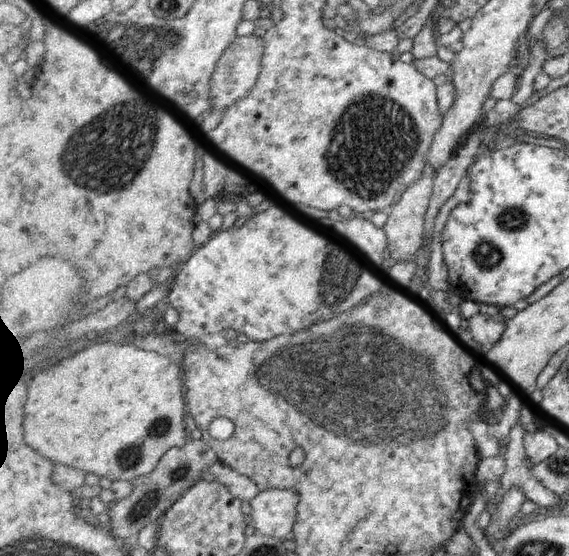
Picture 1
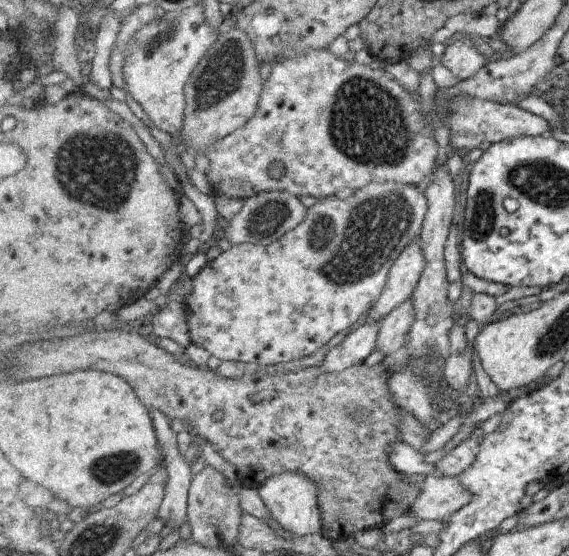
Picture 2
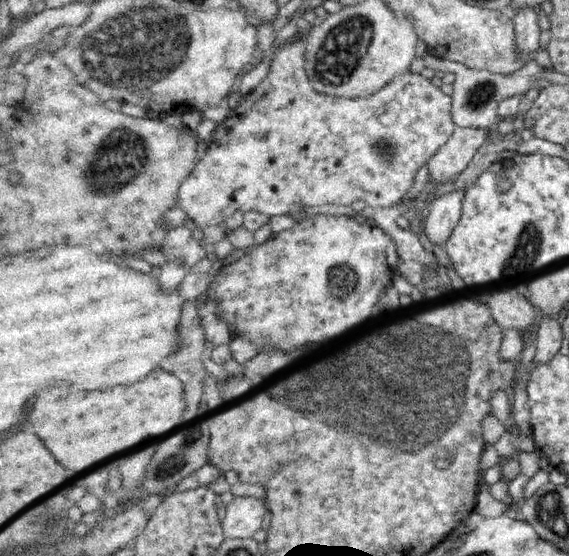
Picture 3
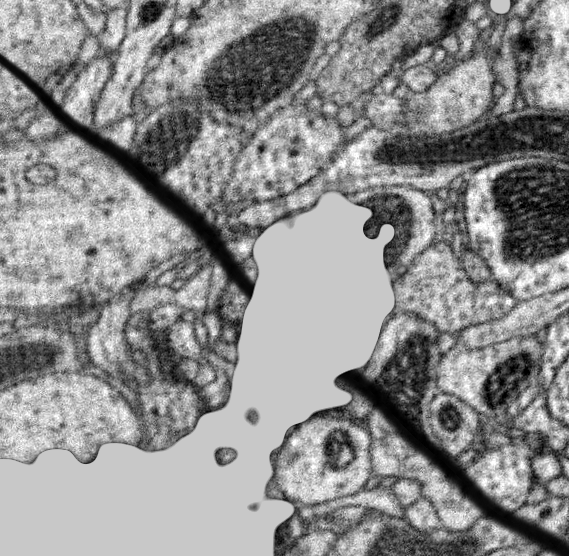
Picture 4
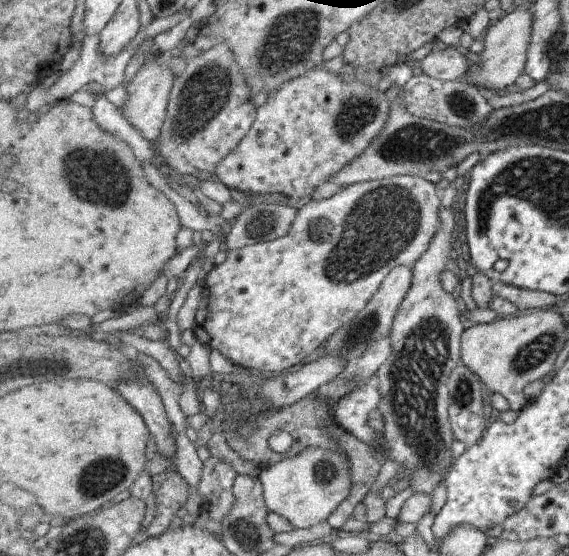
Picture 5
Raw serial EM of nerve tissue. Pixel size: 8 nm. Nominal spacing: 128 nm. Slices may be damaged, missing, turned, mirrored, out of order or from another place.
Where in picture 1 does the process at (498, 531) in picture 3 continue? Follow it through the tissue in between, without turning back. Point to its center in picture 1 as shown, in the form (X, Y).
(560, 549)

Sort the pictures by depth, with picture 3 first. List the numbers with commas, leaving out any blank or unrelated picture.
3, 1, 2, 5, 4

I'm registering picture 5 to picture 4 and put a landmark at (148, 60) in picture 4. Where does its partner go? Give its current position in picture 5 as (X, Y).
(156, 50)

